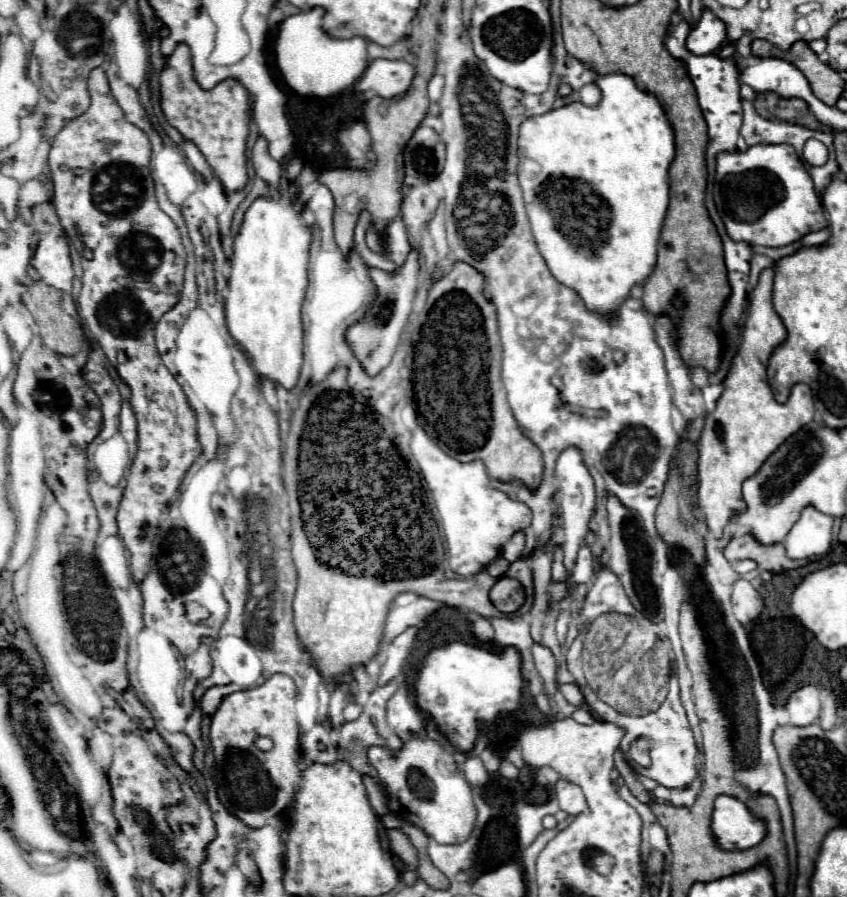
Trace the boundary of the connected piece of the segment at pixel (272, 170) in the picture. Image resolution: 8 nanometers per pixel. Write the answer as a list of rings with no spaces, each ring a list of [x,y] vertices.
[[[260,136],[252,148],[252,162],[256,168],[256,174],[266,180],[270,186],[278,188],[280,184],[280,162],[276,162],[266,148],[266,140]]]

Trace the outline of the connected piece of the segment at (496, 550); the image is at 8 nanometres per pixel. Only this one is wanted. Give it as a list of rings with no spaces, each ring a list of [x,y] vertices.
[[[422,428],[412,436],[412,454],[420,466],[420,472],[434,496],[444,536],[448,542],[450,568],[456,574],[472,576],[484,570],[494,558],[500,556],[502,546],[518,532],[528,528],[532,512],[526,504],[510,500],[504,492],[490,486],[490,478],[482,462],[474,460],[462,464],[450,458],[438,444],[434,444]]]

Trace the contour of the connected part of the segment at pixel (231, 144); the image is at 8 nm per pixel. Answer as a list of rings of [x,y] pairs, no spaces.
[[[178,44],[160,74],[162,110],[168,122],[188,140],[192,140],[206,162],[216,172],[226,192],[246,186],[246,140],[250,124],[250,94],[238,80],[222,80],[212,90],[202,90],[194,78],[192,54],[186,44]]]

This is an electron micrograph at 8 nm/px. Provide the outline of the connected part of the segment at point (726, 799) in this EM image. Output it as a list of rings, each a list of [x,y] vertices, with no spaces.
[[[718,796],[714,802],[712,830],[718,844],[726,850],[744,850],[762,842],[766,826],[758,820],[746,804],[732,796]]]

